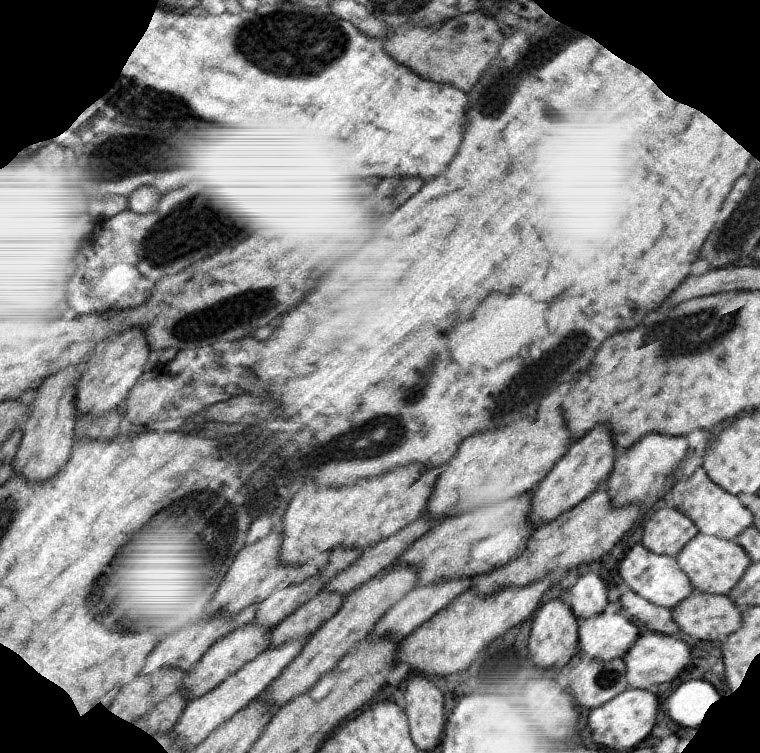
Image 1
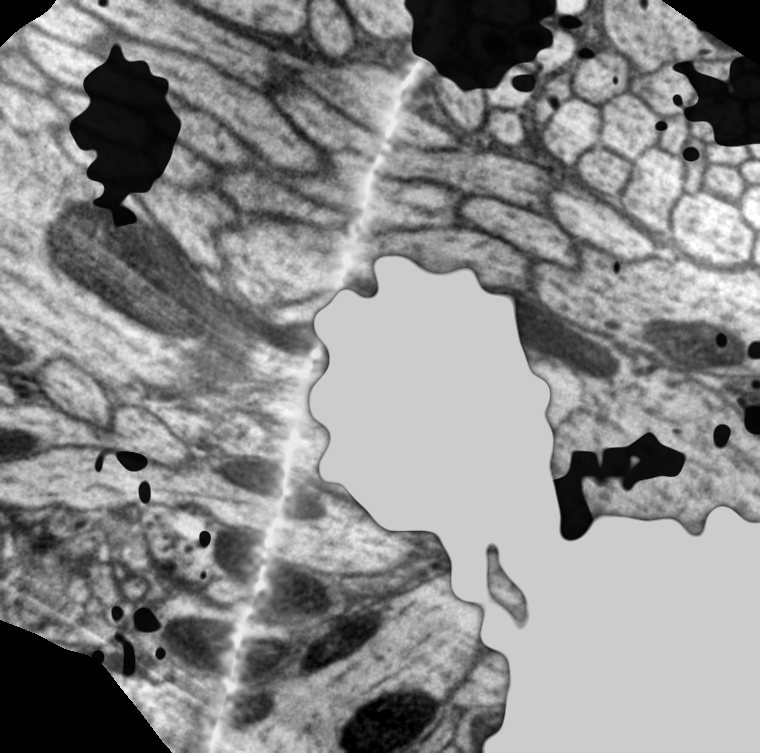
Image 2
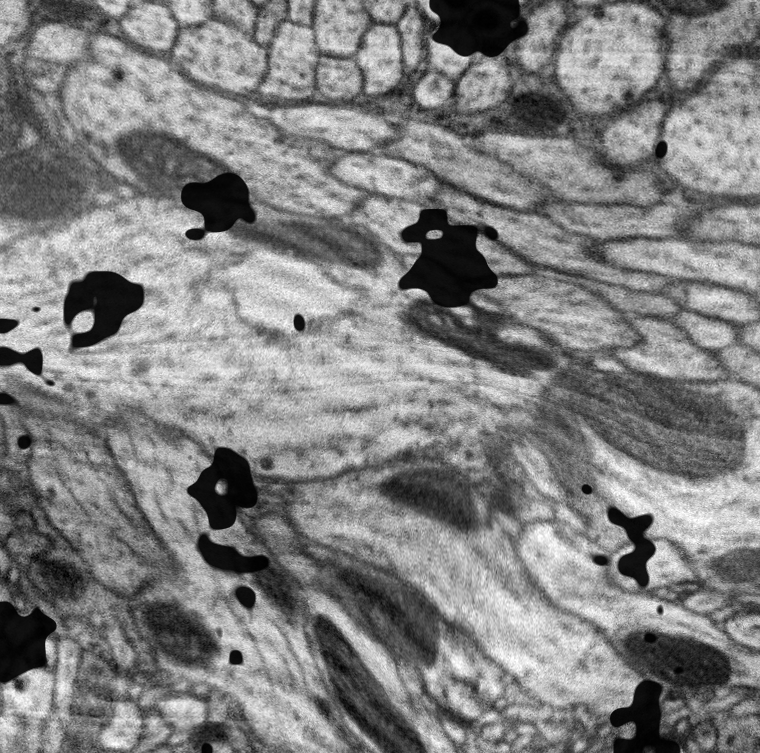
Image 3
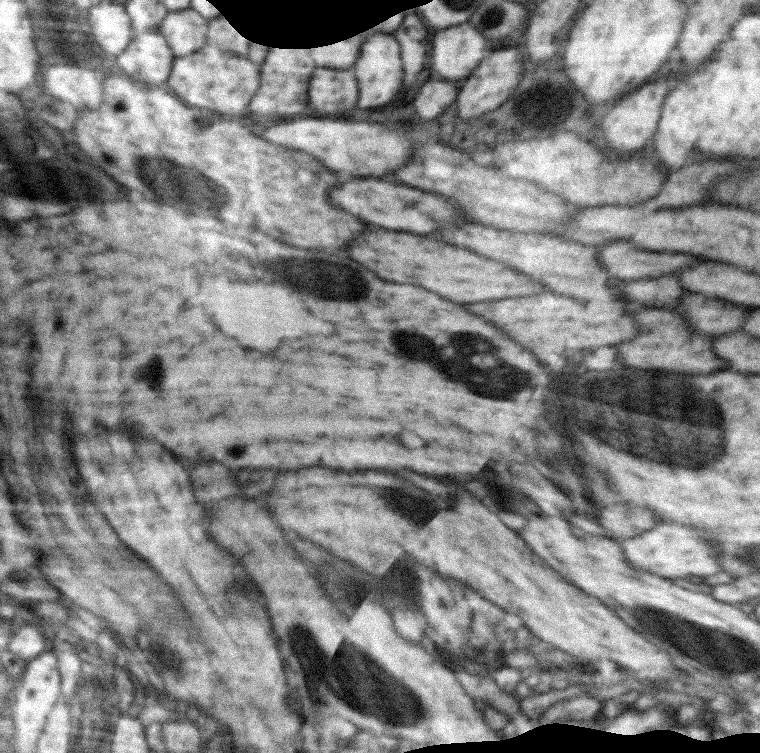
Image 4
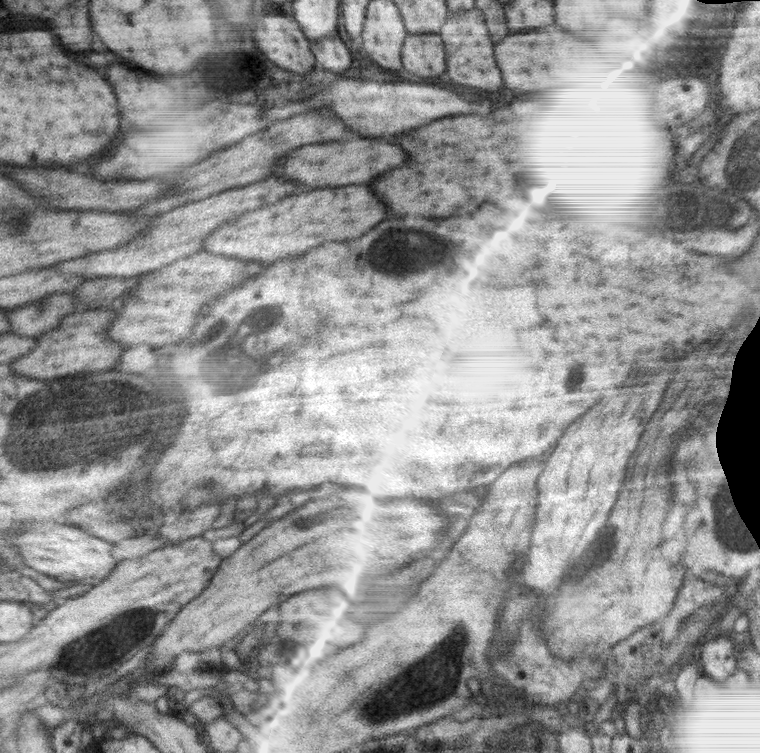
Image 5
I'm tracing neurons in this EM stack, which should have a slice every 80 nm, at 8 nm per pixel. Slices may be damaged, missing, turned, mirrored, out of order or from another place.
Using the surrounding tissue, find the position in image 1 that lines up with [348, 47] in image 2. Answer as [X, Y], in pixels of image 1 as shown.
[435, 694]

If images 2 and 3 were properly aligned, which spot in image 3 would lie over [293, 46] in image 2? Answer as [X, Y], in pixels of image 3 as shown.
[656, 182]

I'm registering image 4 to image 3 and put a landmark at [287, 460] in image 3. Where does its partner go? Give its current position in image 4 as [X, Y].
[256, 449]

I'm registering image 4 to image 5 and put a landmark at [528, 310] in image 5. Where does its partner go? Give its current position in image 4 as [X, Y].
[207, 297]

